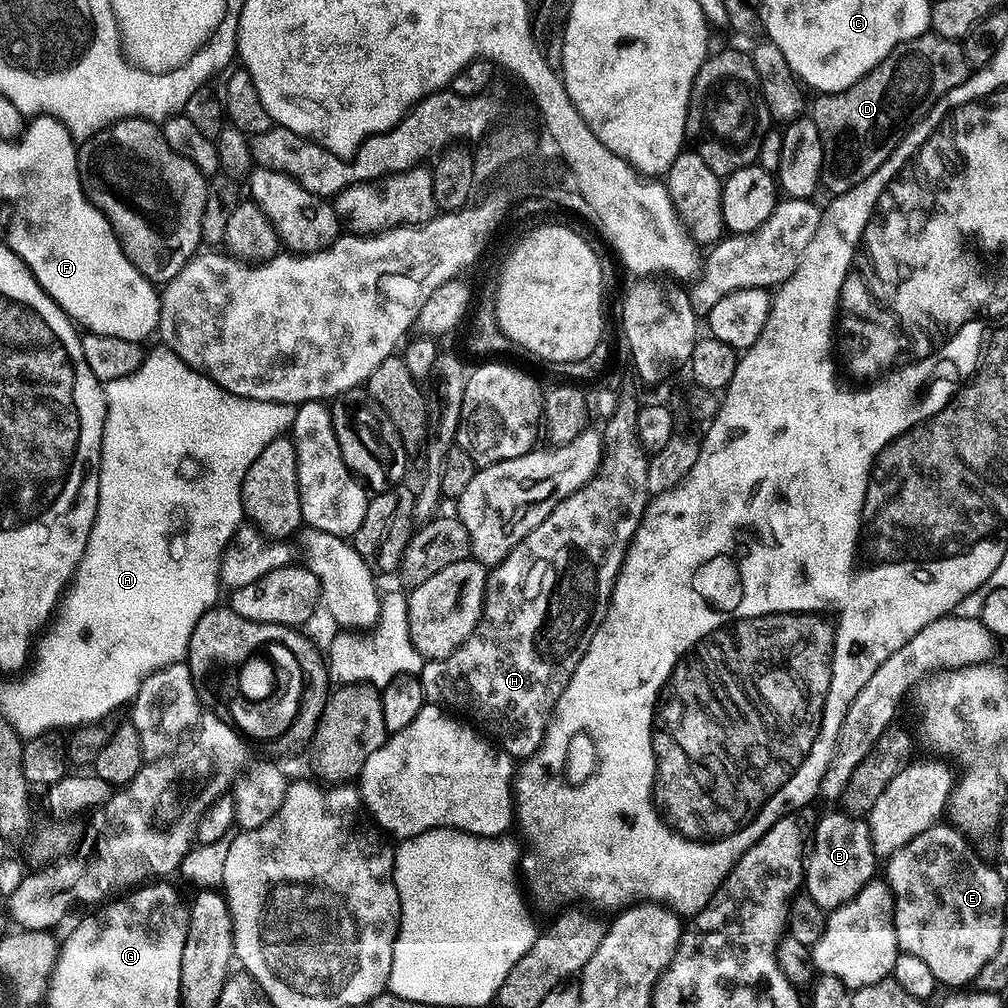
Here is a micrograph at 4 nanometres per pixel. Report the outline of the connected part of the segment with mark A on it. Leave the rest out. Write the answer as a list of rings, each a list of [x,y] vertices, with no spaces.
[[[157,346],[157,348],[156,348],[156,349],[154,349],[154,350],[153,350],[153,352],[152,352],[152,353],[150,353],[150,354],[149,354],[149,356],[148,356],[148,353],[147,353],[147,355],[145,355],[145,356],[144,356],[144,357],[143,357],[143,359],[141,359],[141,361],[140,361],[140,365],[139,365],[139,366],[138,366],[138,367],[137,367],[137,368],[136,368],[136,369],[135,369],[135,370],[134,370],[134,371],[133,371],[133,372],[132,372],[132,373],[130,373],[130,374],[129,374],[129,375],[128,375],[128,376],[126,376],[126,377],[120,377],[120,378],[118,378],[118,379],[117,379],[117,380],[114,380],[114,381],[110,381],[110,382],[108,382],[108,383],[105,383],[105,384],[104,384],[104,397],[105,397],[105,398],[106,398],[106,406],[107,406],[107,407],[108,407],[108,413],[107,413],[107,414],[106,414],[106,422],[105,422],[105,423],[104,423],[104,433],[103,433],[103,434],[102,434],[102,450],[101,450],[101,451],[100,451],[100,481],[99,481],[99,482],[98,482],[98,510],[97,510],[97,511],[96,511],[96,521],[95,521],[95,522],[94,522],[94,526],[93,526],[93,527],[92,527],[92,529],[91,529],[91,530],[90,530],[90,538],[89,538],[89,539],[88,539],[88,541],[87,541],[87,542],[86,542],[86,550],[85,550],[85,551],[84,551],[84,553],[83,553],[83,554],[82,554],[82,562],[81,562],[81,563],[80,563],[80,565],[79,565],[79,567],[77,567],[77,568],[76,568],[76,574],[75,574],[75,576],[74,576],[74,577],[73,577],[73,580],[72,580],[72,582],[71,582],[71,585],[70,585],[70,589],[69,589],[69,590],[68,590],[68,591],[67,591],[67,594],[66,594],[66,597],[65,597],[65,600],[64,600],[64,603],[63,603],[63,606],[62,606],[62,609],[61,609],[61,610],[60,610],[60,611],[59,611],[59,614],[58,614],[58,620],[59,620],[59,616],[60,616],[60,622],[59,622],[59,623],[58,623],[58,624],[57,624],[57,626],[56,626],[56,629],[54,629],[54,630],[53,630],[53,632],[52,632],[52,634],[51,634],[51,635],[50,635],[50,636],[49,636],[49,638],[48,638],[48,644],[44,644],[44,645],[42,645],[42,646],[41,646],[41,648],[40,648],[40,645],[39,645],[39,648],[38,648],[38,656],[39,656],[39,652],[40,652],[40,658],[39,658],[39,660],[38,660],[38,664],[37,664],[37,665],[36,665],[36,666],[35,666],[35,668],[34,668],[34,672],[33,672],[33,673],[32,673],[32,674],[31,674],[31,675],[30,675],[30,676],[29,676],[29,677],[28,677],[28,678],[27,678],[27,679],[26,679],[26,680],[25,680],[25,682],[24,682],[24,684],[20,684],[20,685],[18,685],[18,686],[17,686],[17,688],[16,688],[16,692],[12,692],[12,693],[10,693],[10,694],[9,694],[9,696],[8,696],[8,709],[6,709],[6,715],[7,715],[7,718],[8,718],[8,721],[9,721],[9,722],[10,722],[10,723],[11,723],[11,724],[12,724],[12,726],[13,726],[13,728],[15,728],[15,729],[16,729],[16,733],[17,733],[17,734],[18,734],[18,735],[20,735],[20,737],[22,737],[22,738],[40,738],[40,737],[43,737],[43,736],[44,736],[44,735],[45,735],[45,734],[48,734],[48,733],[44,733],[44,732],[48,732],[48,731],[50,731],[50,730],[51,730],[51,728],[68,728],[68,729],[67,729],[67,730],[75,730],[75,729],[77,729],[77,728],[79,728],[79,727],[81,727],[81,726],[83,726],[83,725],[86,725],[86,724],[95,724],[95,723],[97,723],[97,722],[100,722],[100,721],[103,721],[103,720],[104,720],[104,719],[105,719],[105,718],[108,718],[108,717],[104,717],[104,716],[108,716],[108,715],[110,715],[110,714],[111,714],[111,712],[112,712],[112,711],[114,711],[114,710],[115,710],[115,708],[120,708],[120,707],[122,707],[122,706],[123,706],[123,704],[124,704],[124,707],[125,707],[125,706],[128,706],[128,705],[131,705],[131,703],[132,703],[132,699],[133,699],[133,698],[135,698],[135,697],[136,697],[136,695],[137,695],[137,694],[138,694],[138,690],[139,690],[139,689],[140,689],[140,687],[141,687],[141,686],[142,686],[142,682],[143,682],[143,681],[144,681],[144,679],[146,679],[146,678],[147,678],[147,676],[149,676],[149,675],[150,675],[150,674],[152,674],[152,673],[154,673],[154,672],[155,672],[155,671],[156,671],[156,670],[160,670],[160,669],[162,669],[162,668],[163,668],[163,667],[166,667],[166,666],[170,666],[170,665],[171,665],[171,664],[172,664],[172,663],[178,663],[178,662],[180,662],[180,661],[183,661],[183,660],[184,660],[184,659],[185,659],[185,657],[187,657],[187,654],[188,654],[188,643],[189,643],[189,642],[190,642],[190,634],[194,634],[194,626],[198,626],[198,618],[202,618],[202,614],[206,614],[206,613],[207,613],[207,612],[208,612],[208,611],[209,611],[209,610],[210,610],[210,609],[211,609],[211,608],[215,608],[215,607],[217,607],[217,604],[218,604],[218,601],[219,601],[219,600],[216,600],[216,599],[218,599],[218,598],[219,598],[219,596],[220,596],[220,592],[221,592],[221,593],[222,593],[222,585],[221,585],[221,583],[220,583],[220,563],[221,563],[221,562],[222,562],[222,556],[223,556],[223,554],[224,554],[224,551],[225,551],[225,550],[226,550],[226,546],[227,546],[227,545],[228,545],[228,543],[229,543],[229,542],[231,542],[231,540],[232,540],[232,539],[233,539],[233,538],[234,538],[234,534],[235,534],[235,533],[236,533],[236,532],[237,532],[237,531],[238,531],[238,529],[239,529],[239,528],[240,528],[240,525],[241,525],[241,524],[243,524],[243,523],[245,523],[245,520],[246,520],[246,517],[245,517],[245,514],[244,514],[244,507],[243,507],[243,506],[242,506],[242,482],[243,482],[243,481],[244,481],[244,479],[245,479],[245,478],[246,478],[246,470],[250,470],[250,466],[254,466],[254,458],[258,458],[258,454],[262,454],[262,450],[266,450],[266,446],[270,446],[270,442],[271,442],[271,441],[272,441],[272,439],[274,439],[274,438],[275,438],[275,436],[278,436],[278,435],[281,435],[281,434],[282,434],[282,433],[285,433],[285,432],[286,432],[286,431],[287,431],[287,430],[288,430],[288,429],[291,429],[291,426],[292,426],[292,423],[293,423],[293,422],[294,422],[294,418],[295,418],[295,417],[296,417],[296,408],[295,408],[295,407],[293,407],[293,405],[290,405],[290,404],[275,404],[275,403],[274,403],[274,402],[262,402],[262,401],[261,401],[261,400],[255,400],[255,399],[254,399],[254,398],[242,398],[242,397],[241,397],[241,396],[239,396],[239,395],[238,395],[238,394],[230,394],[230,393],[229,393],[229,392],[227,392],[227,391],[226,391],[226,390],[222,390],[222,386],[218,386],[218,385],[217,385],[217,384],[215,384],[215,382],[214,382],[214,381],[213,381],[213,380],[212,380],[212,379],[211,379],[211,378],[210,378],[210,377],[209,377],[209,376],[205,376],[205,375],[204,375],[204,373],[203,373],[203,372],[199,372],[199,371],[198,371],[198,370],[194,370],[194,369],[193,369],[193,368],[192,368],[192,367],[190,367],[190,365],[188,365],[188,364],[187,364],[187,363],[186,363],[186,362],[182,362],[182,358],[178,358],[178,354],[174,354],[174,353],[173,353],[173,352],[172,352],[172,351],[170,351],[170,350],[169,350],[169,348],[166,348],[166,347],[163,347],[163,346]]]

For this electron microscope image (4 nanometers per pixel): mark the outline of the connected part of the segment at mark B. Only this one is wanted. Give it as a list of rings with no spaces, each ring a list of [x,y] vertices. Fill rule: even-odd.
[[[844,810],[832,812],[817,822],[816,833],[810,836],[810,847],[807,849],[804,861],[803,891],[823,910],[837,908],[850,902],[866,885],[872,883],[877,875],[876,863],[878,863],[878,857],[872,848],[867,819],[859,815],[851,815]]]

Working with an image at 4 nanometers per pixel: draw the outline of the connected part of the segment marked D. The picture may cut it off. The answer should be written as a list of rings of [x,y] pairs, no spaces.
[[[929,30],[925,32],[923,36],[902,42],[897,48],[890,50],[888,57],[885,58],[874,71],[863,76],[858,82],[854,82],[854,86],[850,86],[845,92],[826,92],[817,95],[815,97],[817,100],[813,102],[812,109],[810,109],[810,115],[814,126],[818,126],[818,134],[822,138],[824,157],[822,158],[822,170],[820,171],[821,185],[823,185],[825,189],[828,187],[830,190],[829,193],[839,194],[850,190],[854,186],[858,186],[858,182],[870,178],[870,174],[874,174],[874,170],[878,170],[878,166],[882,166],[882,162],[886,162],[886,158],[890,158],[892,151],[904,141],[904,135],[909,132],[947,92],[957,88],[962,81],[968,79],[969,75],[970,65],[966,57],[964,57],[963,43],[958,40],[951,40],[950,38],[942,38],[936,35],[935,32]]]

